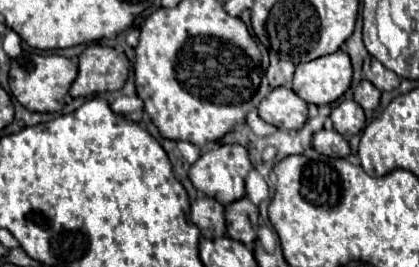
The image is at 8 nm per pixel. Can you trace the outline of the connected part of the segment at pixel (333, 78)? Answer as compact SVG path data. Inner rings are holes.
M342 50L296 66L292 90L308 104L336 102L352 82L350 56Z

